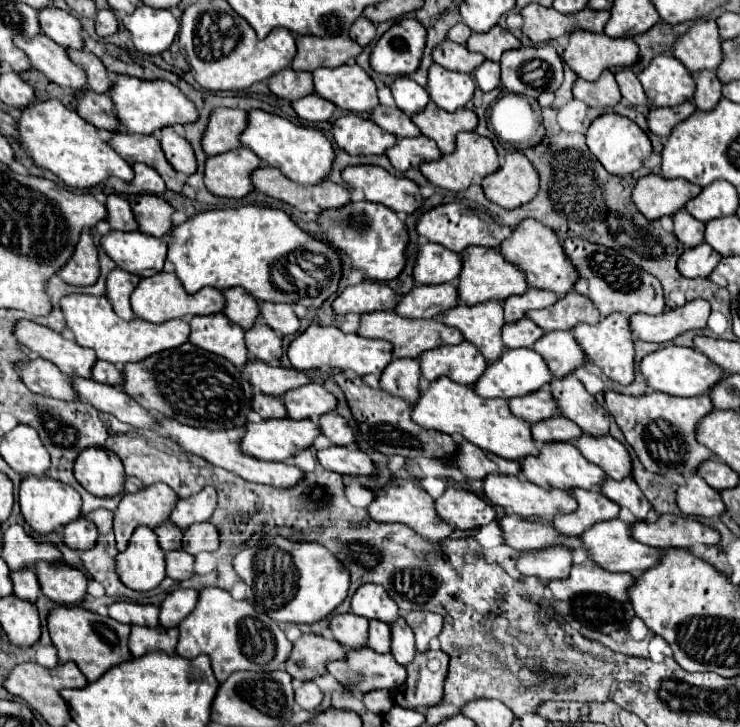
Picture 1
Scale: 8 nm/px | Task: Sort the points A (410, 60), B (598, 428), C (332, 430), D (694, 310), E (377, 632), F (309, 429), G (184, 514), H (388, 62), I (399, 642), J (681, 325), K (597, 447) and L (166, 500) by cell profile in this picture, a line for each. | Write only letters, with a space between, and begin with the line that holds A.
A H
B
C
D J
E
F
G
I
K
L

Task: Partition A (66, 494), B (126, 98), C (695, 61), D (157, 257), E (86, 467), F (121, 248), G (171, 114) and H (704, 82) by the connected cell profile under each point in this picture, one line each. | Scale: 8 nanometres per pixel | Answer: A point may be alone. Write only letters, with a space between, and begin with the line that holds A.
A
B G
C
D F
E
H

